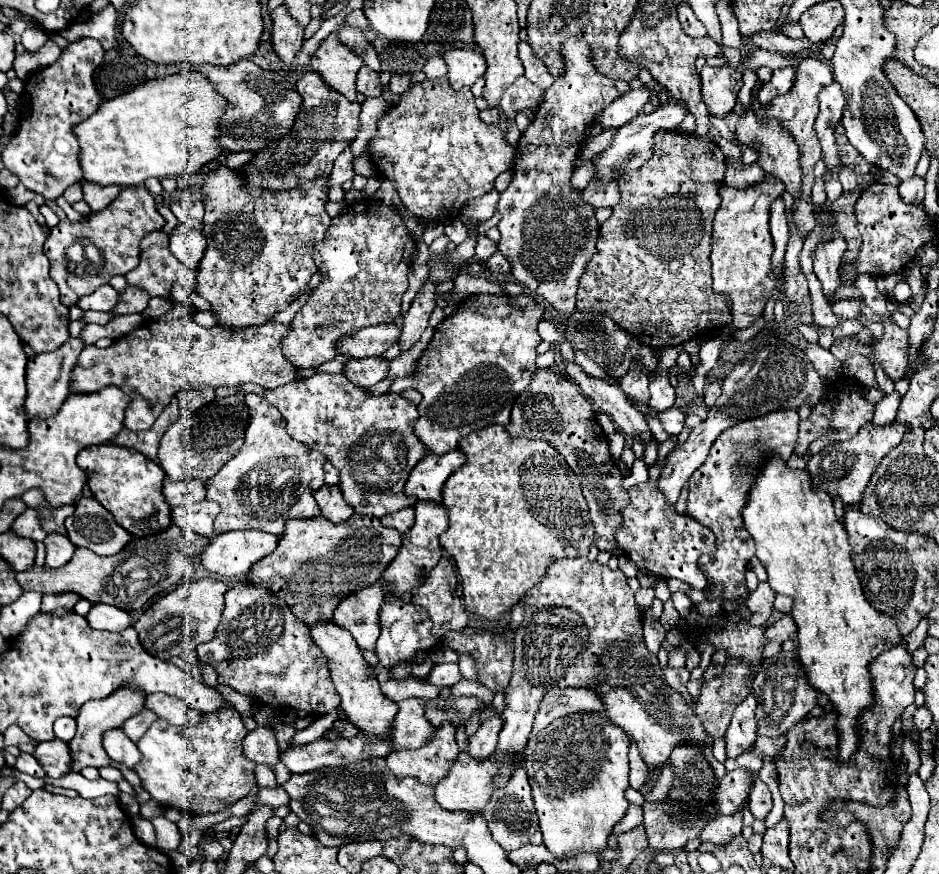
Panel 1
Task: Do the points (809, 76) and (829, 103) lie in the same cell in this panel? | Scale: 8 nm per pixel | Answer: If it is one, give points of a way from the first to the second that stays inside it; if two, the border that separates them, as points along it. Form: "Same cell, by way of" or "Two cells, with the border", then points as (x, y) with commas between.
Two cells, with the border (823, 158), (820, 139), (818, 138), (815, 129), (816, 118), (818, 117), (820, 107), (819, 93), (821, 89), (830, 87), (835, 81)

